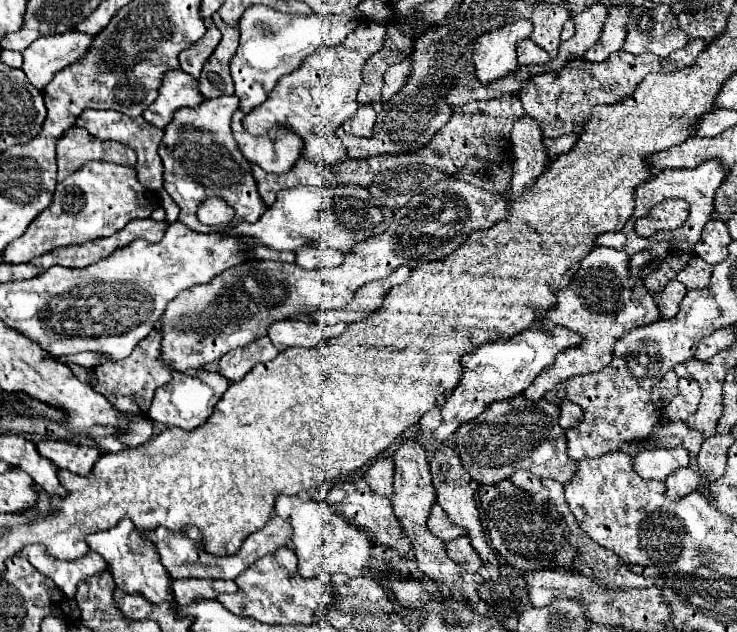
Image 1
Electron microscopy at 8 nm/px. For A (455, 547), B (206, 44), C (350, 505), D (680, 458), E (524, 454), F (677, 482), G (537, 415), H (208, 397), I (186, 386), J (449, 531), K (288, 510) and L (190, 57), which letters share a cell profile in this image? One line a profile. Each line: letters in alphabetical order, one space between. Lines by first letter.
A
B L
C
D
E G
F
H I
J
K

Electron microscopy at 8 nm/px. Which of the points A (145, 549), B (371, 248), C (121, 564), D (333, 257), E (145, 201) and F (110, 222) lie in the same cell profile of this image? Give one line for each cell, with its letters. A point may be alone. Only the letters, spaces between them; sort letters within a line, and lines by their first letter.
A C
B
D
E F

